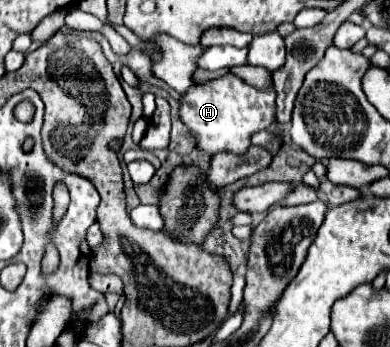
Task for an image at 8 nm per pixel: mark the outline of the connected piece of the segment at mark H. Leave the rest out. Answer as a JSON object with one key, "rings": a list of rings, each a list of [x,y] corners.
{"rings":[[[228,74],[224,78],[212,80],[212,84],[206,86],[192,86],[188,94],[180,98],[180,118],[190,136],[196,140],[198,148],[206,150],[208,154],[214,156],[222,150],[242,154],[250,146],[250,136],[258,130],[266,130],[274,122],[274,100],[274,88],[256,90],[236,74]]]}

